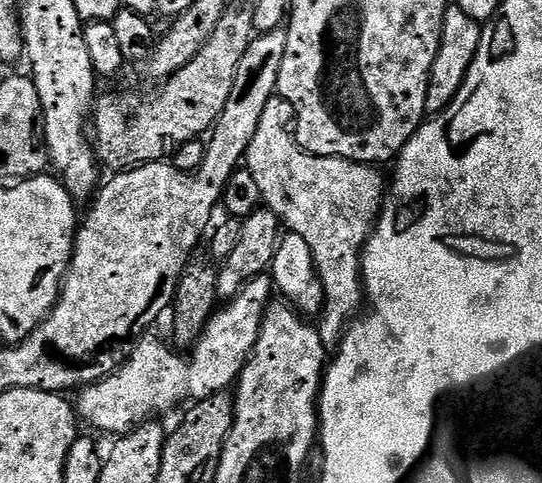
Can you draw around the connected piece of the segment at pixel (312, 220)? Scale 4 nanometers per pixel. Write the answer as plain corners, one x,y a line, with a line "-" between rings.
275,95
260,119
256,139
252,139
246,152
244,167
260,186
262,205
271,209
289,232
300,235
300,239
304,239
304,243
308,243
312,251
314,266
326,296
326,304
323,305
321,314
317,318
316,328
327,351
334,351
342,341
348,322
364,305
362,251
366,240
374,232
378,214
382,212
382,203
388,192
388,181
377,173
377,168
369,165
339,157
317,157
306,153
298,146
295,134
292,132
295,121
292,103

